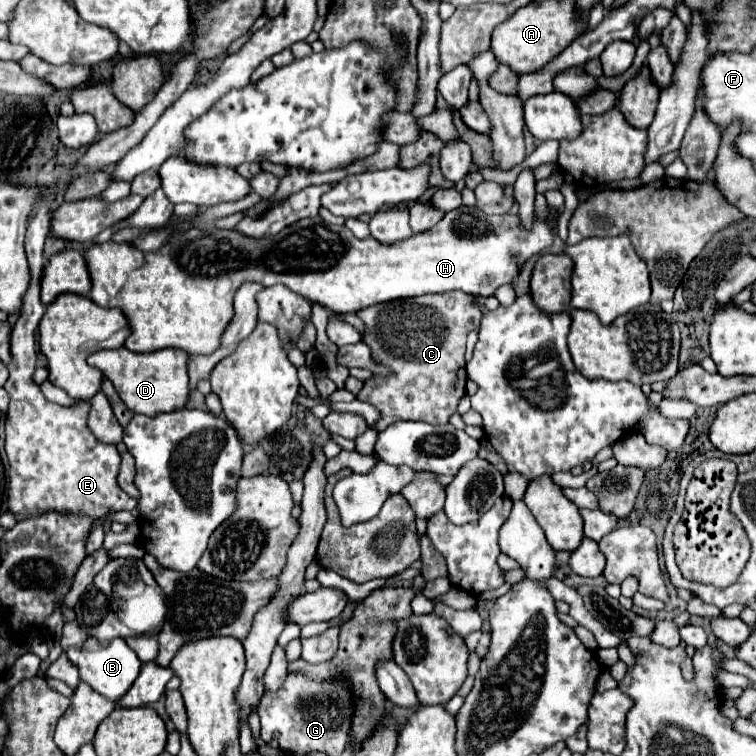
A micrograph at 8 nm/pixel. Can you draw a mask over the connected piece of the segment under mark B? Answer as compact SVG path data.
M88 637L82 647L68 647L64 651L64 655L68 657L68 661L72 665L76 665L76 669L80 673L80 681L88 683L94 691L98 691L100 695L104 695L106 699L110 699L114 703L132 687L132 683L138 677L140 667L142 667L142 661L126 645L124 639L112 639L106 647L102 647L102 643L98 639Z

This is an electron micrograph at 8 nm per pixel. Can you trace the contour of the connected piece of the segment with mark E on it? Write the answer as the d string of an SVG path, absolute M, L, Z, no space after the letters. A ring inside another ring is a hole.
M48 203L36 207L28 233L26 233L26 255L30 269L30 287L22 297L22 313L12 331L12 363L8 365L8 381L4 389L10 395L10 409L6 413L6 455L10 463L10 485L8 485L8 511L14 513L16 521L26 517L38 517L48 511L74 513L90 519L100 519L110 511L134 509L136 499L126 495L118 483L118 451L114 445L100 443L88 429L88 401L76 401L70 407L50 403L44 399L40 387L32 381L36 369L36 329L46 311L40 301L40 279L44 269L42 247L50 231Z

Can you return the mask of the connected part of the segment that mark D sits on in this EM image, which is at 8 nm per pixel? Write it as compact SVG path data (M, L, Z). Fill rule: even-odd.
M126 347L98 351L90 355L88 363L100 369L112 383L122 401L134 413L144 413L148 417L156 417L158 413L172 413L176 409L184 409L190 397L188 387L188 359L186 351L154 351L154 355L134 355Z

